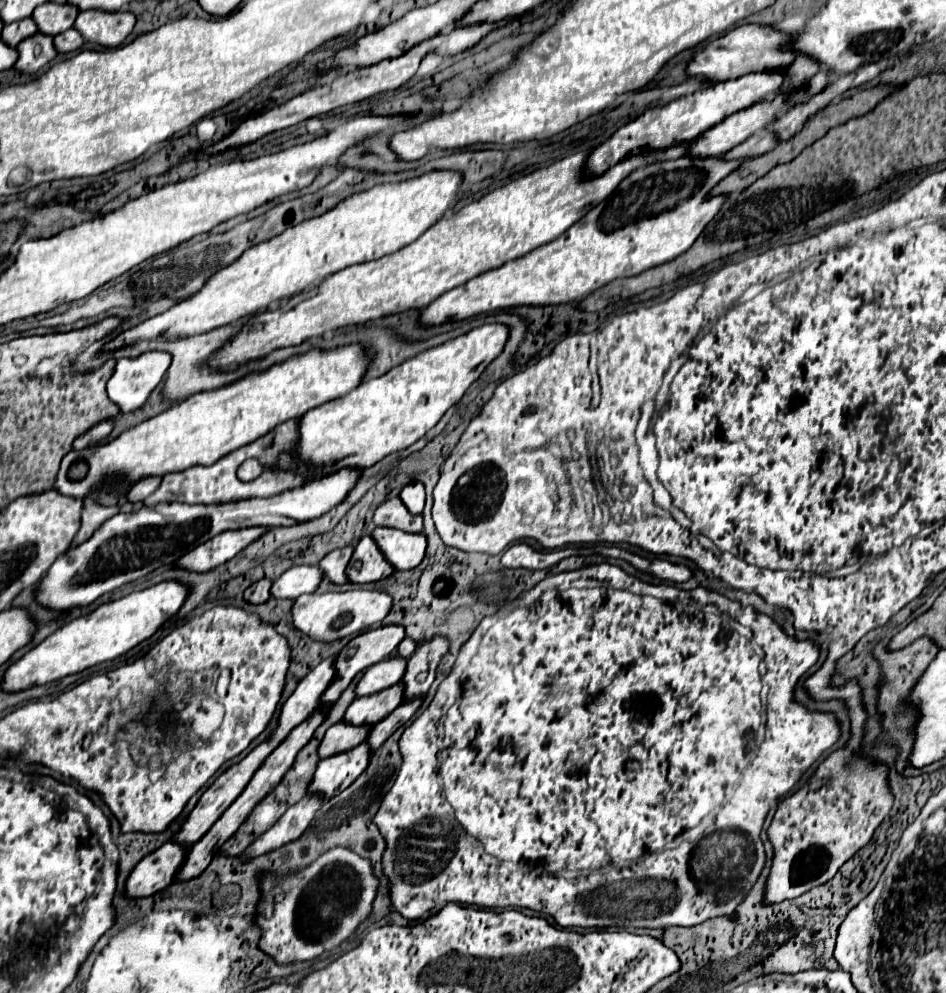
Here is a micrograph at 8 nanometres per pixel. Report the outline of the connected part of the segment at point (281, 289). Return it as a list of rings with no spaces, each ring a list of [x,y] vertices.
[[[427,172],[411,180],[379,184],[367,192],[353,194],[323,216],[305,220],[271,240],[251,246],[227,268],[209,276],[201,290],[179,300],[169,310],[121,332],[109,340],[103,350],[119,350],[153,338],[189,338],[211,332],[219,326],[235,324],[243,316],[261,314],[273,302],[291,298],[347,266],[379,260],[411,244],[455,206],[459,188],[461,176],[457,172]]]

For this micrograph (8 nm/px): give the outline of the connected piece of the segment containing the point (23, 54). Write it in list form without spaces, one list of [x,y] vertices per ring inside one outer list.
[[[41,32],[19,42],[17,50],[19,50],[19,58],[15,62],[15,68],[29,74],[37,74],[57,56],[57,50],[53,46],[53,36]]]

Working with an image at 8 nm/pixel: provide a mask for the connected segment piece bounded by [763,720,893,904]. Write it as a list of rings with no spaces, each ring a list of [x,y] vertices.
[[[865,720],[861,724],[851,722],[851,738],[845,747],[827,756],[801,790],[777,804],[767,830],[773,844],[773,862],[765,882],[763,904],[791,900],[829,882],[871,840],[875,828],[891,810],[893,794],[887,786],[887,768],[883,764],[873,766],[867,758],[855,754],[861,744]]]

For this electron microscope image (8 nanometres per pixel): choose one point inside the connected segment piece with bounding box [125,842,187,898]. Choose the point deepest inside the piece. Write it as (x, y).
(157, 871)

